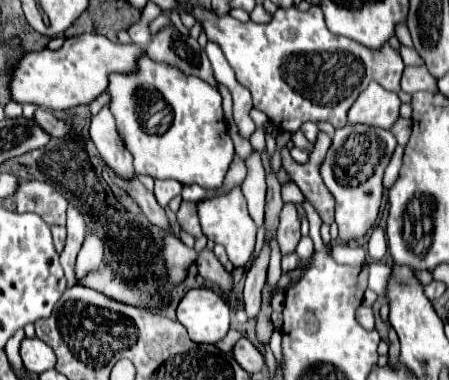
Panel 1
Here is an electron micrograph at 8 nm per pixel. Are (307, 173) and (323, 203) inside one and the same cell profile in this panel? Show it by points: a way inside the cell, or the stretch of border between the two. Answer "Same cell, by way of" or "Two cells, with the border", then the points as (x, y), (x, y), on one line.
Same cell, by way of (307, 189)

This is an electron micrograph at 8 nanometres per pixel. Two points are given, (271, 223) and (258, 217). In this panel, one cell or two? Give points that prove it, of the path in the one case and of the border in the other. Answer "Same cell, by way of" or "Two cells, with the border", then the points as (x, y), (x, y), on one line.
Two cells, with the border (261, 153), (262, 162), (264, 168), (266, 169), (267, 176), (265, 222)

